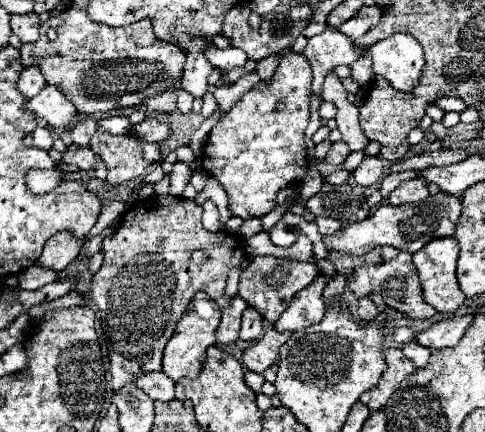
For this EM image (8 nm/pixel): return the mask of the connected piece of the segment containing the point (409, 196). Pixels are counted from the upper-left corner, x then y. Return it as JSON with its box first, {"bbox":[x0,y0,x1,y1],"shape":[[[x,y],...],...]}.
{"bbox":[388,179,428,205],"shape":[[[410,179],[400,183],[388,197],[390,205],[404,205],[404,203],[420,203],[426,201],[428,187],[424,179]]]}

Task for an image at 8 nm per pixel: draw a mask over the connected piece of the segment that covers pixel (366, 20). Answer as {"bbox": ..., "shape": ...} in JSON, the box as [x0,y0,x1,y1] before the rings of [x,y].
{"bbox":[338,5,382,39],"shape":[[[376,5],[376,7],[362,7],[352,19],[344,21],[344,25],[340,25],[338,29],[350,37],[350,39],[358,39],[362,37],[368,29],[372,29],[378,21],[382,19],[382,9]]]}

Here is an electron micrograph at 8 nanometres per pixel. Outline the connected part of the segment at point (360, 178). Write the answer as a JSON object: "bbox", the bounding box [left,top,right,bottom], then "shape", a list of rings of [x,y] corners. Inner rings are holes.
{"bbox":[352,157,382,187],"shape":[[[364,157],[364,161],[352,171],[354,181],[362,187],[376,185],[382,179],[382,159],[380,157]]]}

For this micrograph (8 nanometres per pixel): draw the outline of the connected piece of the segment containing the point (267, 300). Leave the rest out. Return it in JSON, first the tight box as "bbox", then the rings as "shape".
{"bbox":[240,257,320,323],"shape":[[[254,257],[254,263],[240,275],[240,297],[244,297],[264,319],[276,323],[280,313],[284,313],[290,305],[292,297],[308,287],[318,275],[320,269],[316,263],[300,263],[286,257]]]}

